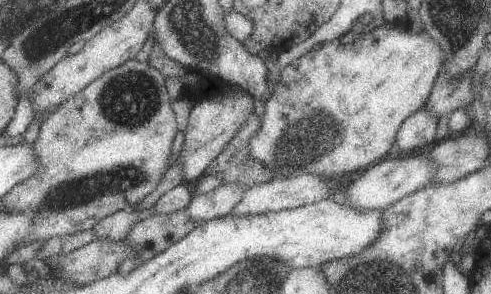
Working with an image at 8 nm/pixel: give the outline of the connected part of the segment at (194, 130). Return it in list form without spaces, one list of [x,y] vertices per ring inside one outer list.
[[[234,89],[215,98],[200,97],[188,115],[188,124],[183,131],[183,145],[180,159],[181,181],[197,180],[207,166],[226,148],[234,133],[246,122],[253,112],[252,97],[242,89]]]

